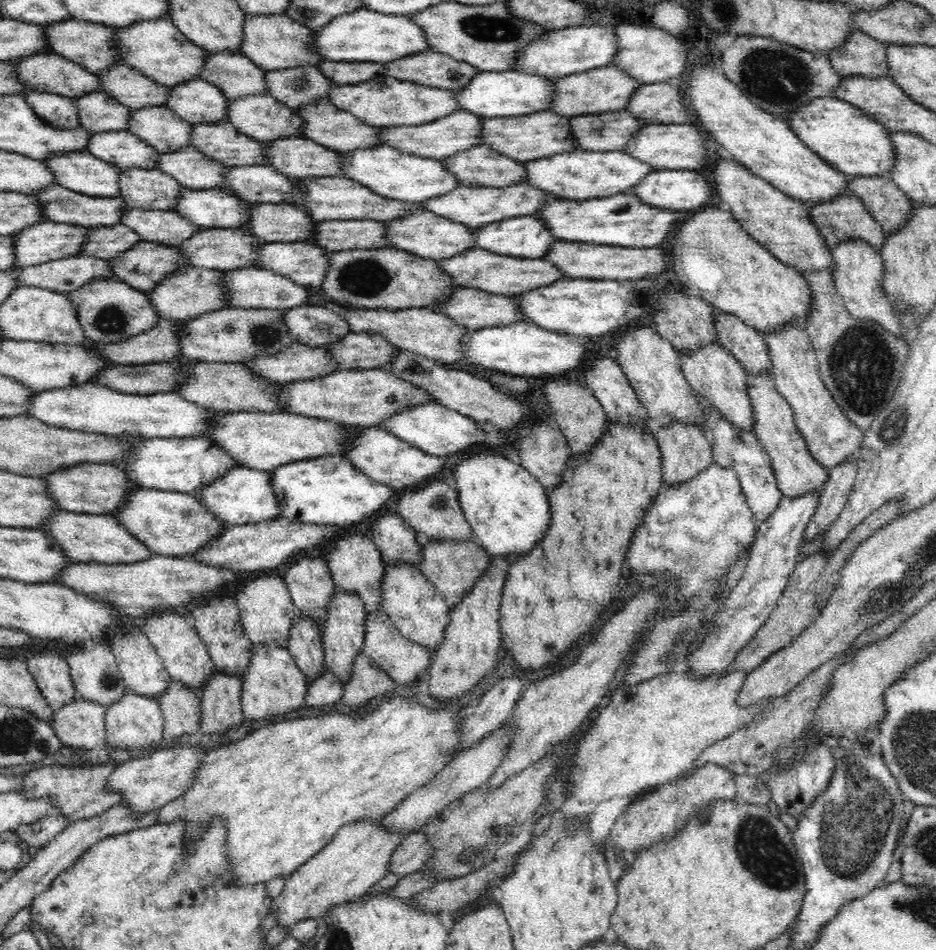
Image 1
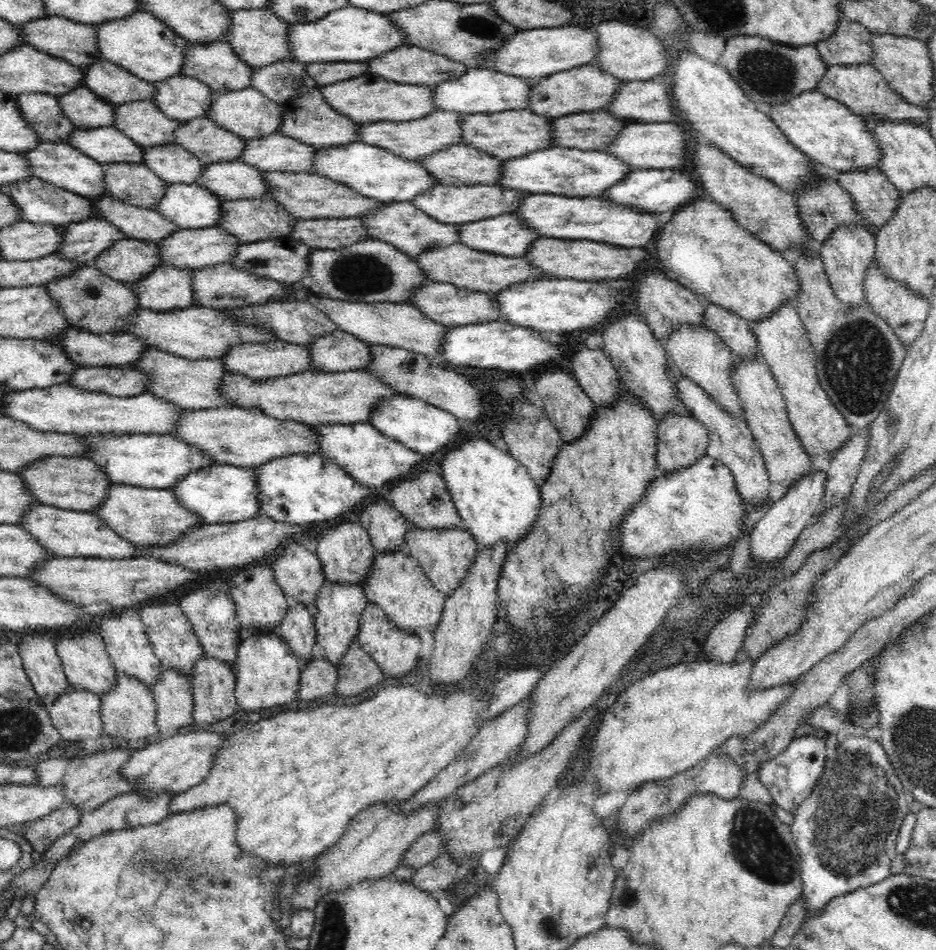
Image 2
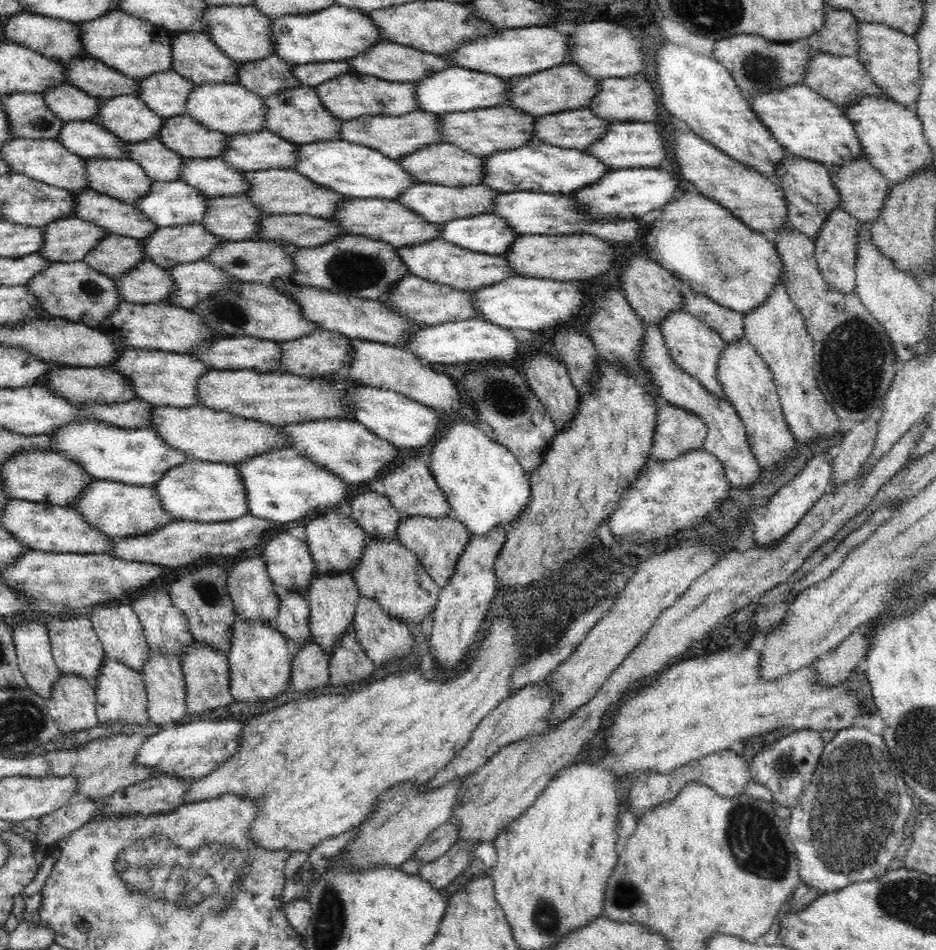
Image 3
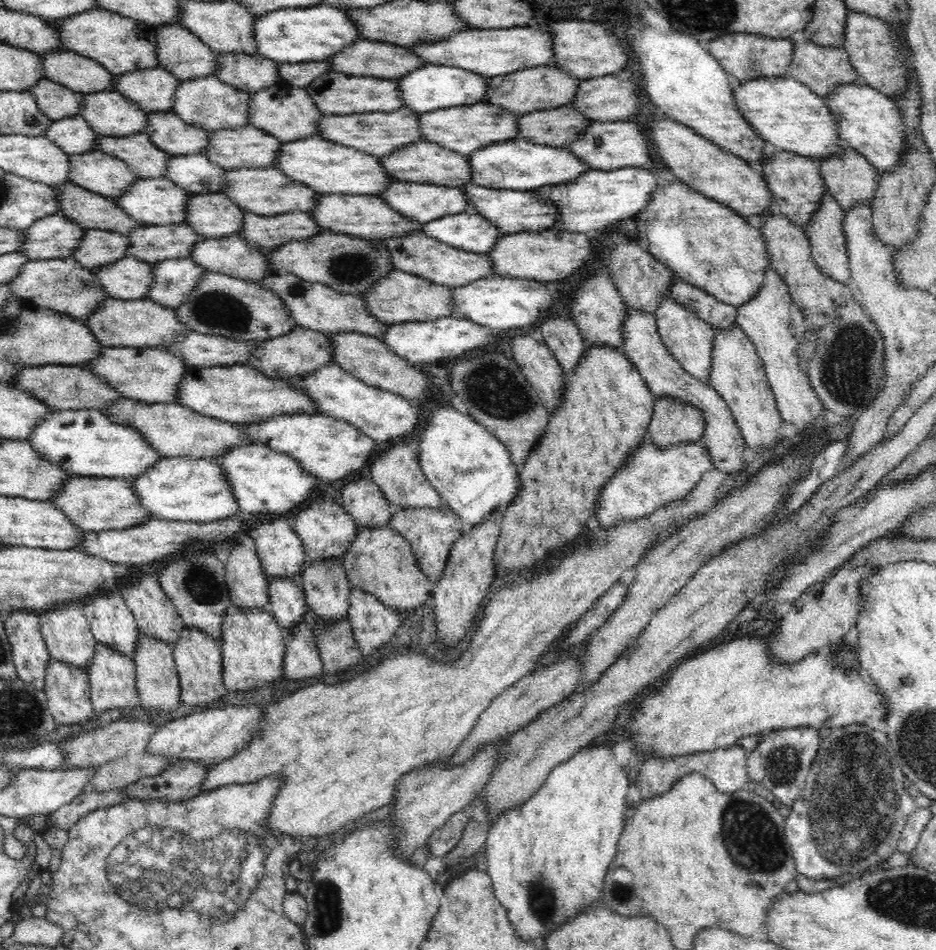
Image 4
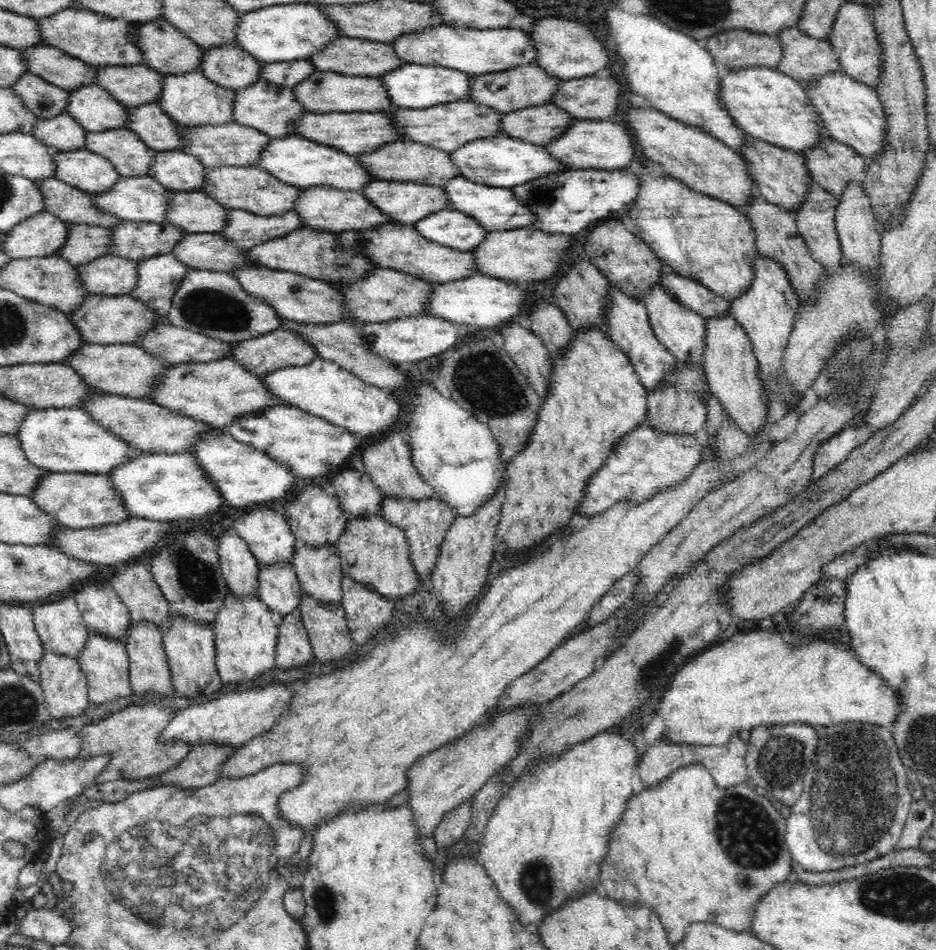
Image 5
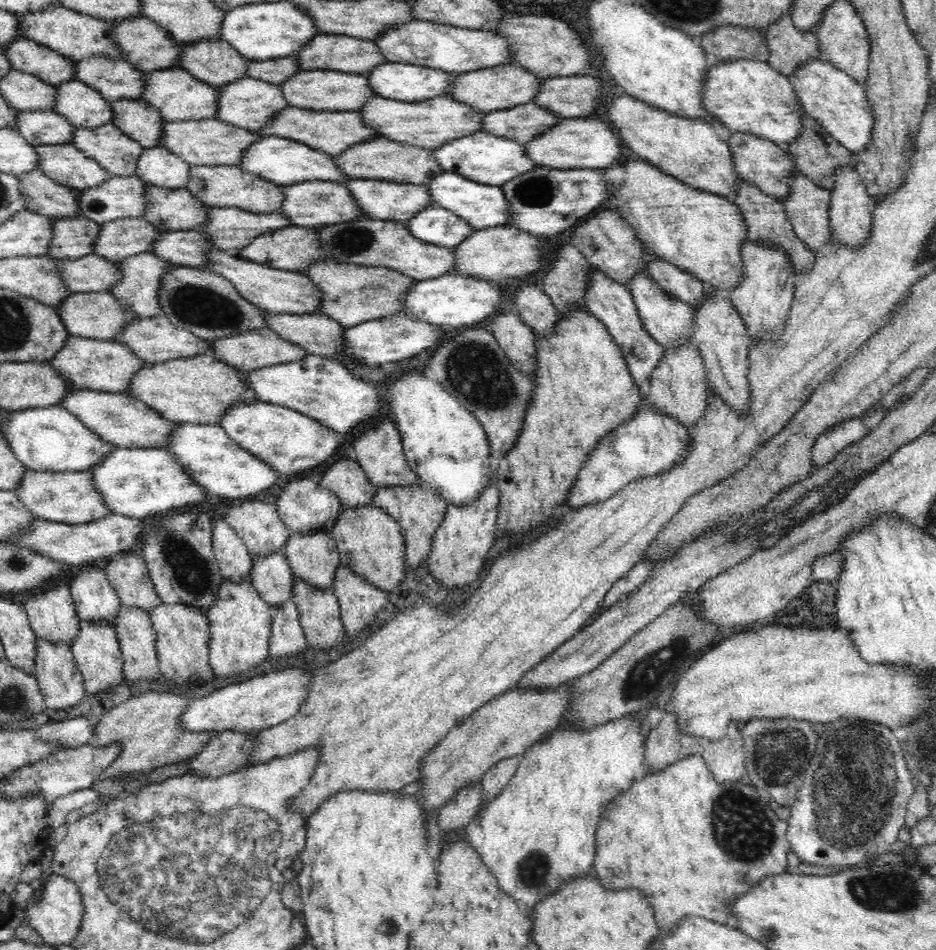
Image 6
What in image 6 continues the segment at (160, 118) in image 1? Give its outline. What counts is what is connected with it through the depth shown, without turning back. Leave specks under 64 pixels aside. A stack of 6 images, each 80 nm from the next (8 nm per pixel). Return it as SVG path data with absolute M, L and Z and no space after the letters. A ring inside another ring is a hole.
M72 79L55 87L56 96L53 111L63 116L72 126L94 128L108 124L113 119L110 102L91 86L80 82L78 79Z

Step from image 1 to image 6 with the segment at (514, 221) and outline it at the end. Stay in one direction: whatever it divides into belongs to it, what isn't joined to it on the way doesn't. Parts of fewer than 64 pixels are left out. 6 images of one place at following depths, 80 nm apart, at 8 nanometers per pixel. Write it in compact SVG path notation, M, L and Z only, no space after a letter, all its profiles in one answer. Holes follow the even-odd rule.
M438 206L423 208L405 223L418 240L449 249L463 243L476 229L453 212Z

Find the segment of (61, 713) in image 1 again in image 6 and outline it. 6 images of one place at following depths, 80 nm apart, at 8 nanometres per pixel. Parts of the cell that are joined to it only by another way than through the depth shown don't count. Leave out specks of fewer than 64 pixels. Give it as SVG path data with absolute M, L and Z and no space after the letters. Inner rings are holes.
M36 640L35 669L40 692L50 709L67 709L77 705L86 694L84 679L76 666L71 647L66 644L53 644L48 640Z

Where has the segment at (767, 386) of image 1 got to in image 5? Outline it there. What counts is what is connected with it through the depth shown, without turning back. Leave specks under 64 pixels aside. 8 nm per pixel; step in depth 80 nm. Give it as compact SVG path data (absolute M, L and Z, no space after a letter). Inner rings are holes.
M732 312L720 313L705 318L704 342L703 371L710 394L720 400L726 413L741 430L747 434L756 434L766 426L768 395L758 377L760 366L750 337Z

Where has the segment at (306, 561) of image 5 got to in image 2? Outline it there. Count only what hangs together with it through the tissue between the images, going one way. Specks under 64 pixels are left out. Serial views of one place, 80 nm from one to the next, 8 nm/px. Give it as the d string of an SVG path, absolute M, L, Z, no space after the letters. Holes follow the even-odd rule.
M326 581L320 587L315 603L311 609L317 628L316 643L324 648L326 659L337 666L350 644L358 640L359 622L368 602L363 588L356 583L336 583Z

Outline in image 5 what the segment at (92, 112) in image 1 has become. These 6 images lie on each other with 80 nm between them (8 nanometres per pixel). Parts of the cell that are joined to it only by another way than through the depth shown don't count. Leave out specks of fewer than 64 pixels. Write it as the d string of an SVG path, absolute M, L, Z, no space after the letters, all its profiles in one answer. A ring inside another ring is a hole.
M26 73L11 86L32 114L53 117L65 112L68 91L46 82L41 76Z

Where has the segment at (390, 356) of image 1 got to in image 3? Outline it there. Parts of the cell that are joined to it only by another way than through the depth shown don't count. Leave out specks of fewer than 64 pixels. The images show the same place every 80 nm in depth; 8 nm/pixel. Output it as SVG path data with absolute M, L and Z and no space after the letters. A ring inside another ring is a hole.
M316 329L309 335L296 337L294 340L280 341L282 362L276 373L298 375L304 377L324 377L343 373L352 364L350 338L339 332Z

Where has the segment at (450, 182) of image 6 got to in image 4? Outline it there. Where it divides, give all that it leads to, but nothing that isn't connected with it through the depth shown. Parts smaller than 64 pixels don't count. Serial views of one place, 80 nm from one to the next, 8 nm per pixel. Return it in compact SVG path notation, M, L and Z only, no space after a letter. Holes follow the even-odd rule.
M472 181L462 185L461 188L467 194L467 202L480 216L496 225L502 233L543 231L554 229L555 222L559 219L557 206L551 200L542 200L534 196L531 191L511 191L478 186Z

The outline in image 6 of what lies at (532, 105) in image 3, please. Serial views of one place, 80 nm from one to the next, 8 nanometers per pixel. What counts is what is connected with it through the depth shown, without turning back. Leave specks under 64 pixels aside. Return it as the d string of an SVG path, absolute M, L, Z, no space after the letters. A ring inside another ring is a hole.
M510 63L455 74L449 96L456 102L467 104L480 112L497 111L533 102L538 91L543 87L543 80L544 78L540 78L535 72L528 72L518 65Z

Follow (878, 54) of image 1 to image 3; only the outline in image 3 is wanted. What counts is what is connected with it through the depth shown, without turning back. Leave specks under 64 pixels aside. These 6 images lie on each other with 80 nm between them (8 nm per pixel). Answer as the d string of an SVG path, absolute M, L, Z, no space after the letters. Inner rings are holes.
M825 4L824 26L808 36L808 44L816 51L828 54L857 56L859 51L858 21L846 9Z

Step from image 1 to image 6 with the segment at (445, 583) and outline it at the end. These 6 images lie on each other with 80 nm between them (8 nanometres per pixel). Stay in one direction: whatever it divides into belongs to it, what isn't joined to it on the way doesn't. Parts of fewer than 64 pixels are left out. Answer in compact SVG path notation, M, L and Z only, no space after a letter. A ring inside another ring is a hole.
M394 485L391 487L376 487L373 505L382 508L392 519L400 523L405 540L405 560L408 567L420 568L427 562L432 548L433 536L436 528L448 512L449 503L431 486L422 485Z

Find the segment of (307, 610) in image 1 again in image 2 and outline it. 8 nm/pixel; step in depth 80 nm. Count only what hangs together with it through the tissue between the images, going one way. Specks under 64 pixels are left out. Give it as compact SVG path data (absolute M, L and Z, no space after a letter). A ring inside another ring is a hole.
M290 541L286 548L279 548L269 564L288 604L302 603L311 608L320 587L326 582L317 554L298 541Z

